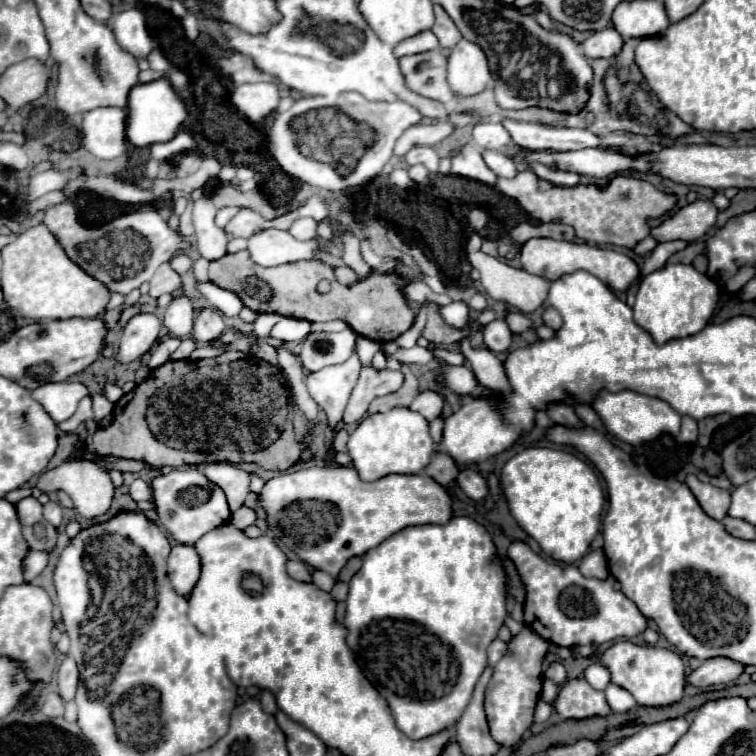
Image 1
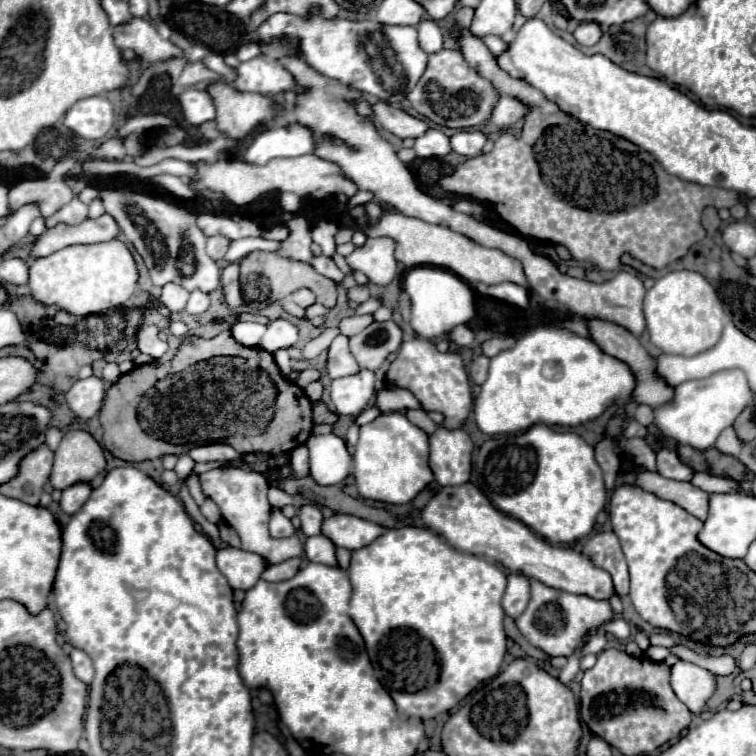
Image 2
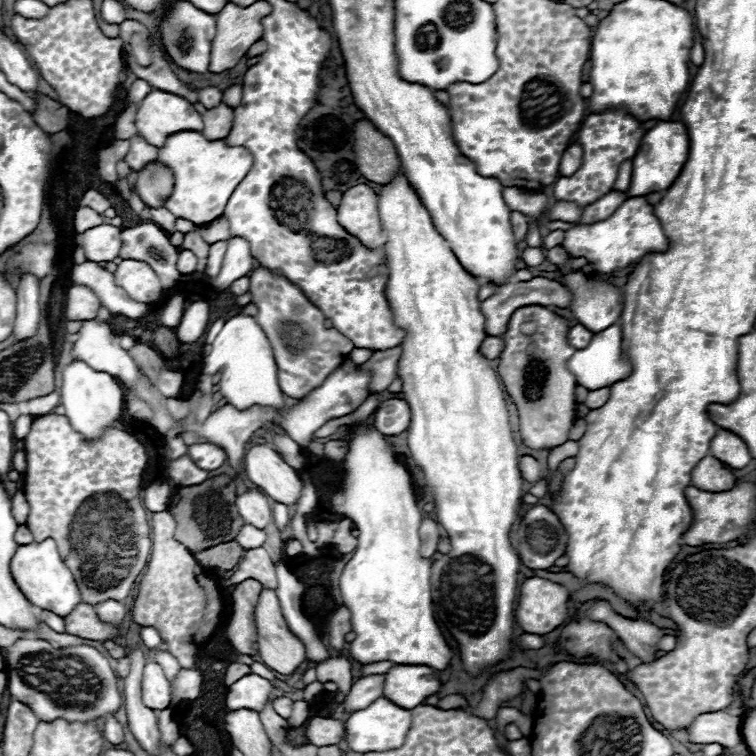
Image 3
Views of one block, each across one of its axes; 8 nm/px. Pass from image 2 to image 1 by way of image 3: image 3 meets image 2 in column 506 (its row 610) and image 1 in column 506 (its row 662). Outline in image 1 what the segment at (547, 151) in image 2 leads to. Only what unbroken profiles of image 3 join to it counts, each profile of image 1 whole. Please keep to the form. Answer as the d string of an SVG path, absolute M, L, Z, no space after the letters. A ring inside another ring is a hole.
M530 170L520 172L516 178L498 180L498 190L520 202L520 206L540 222L562 222L576 230L576 236L592 244L614 244L632 248L636 242L650 234L648 218L658 218L676 204L676 196L654 188L646 180L616 176L606 190L596 186L578 184L574 188L552 186L538 190L538 178Z

